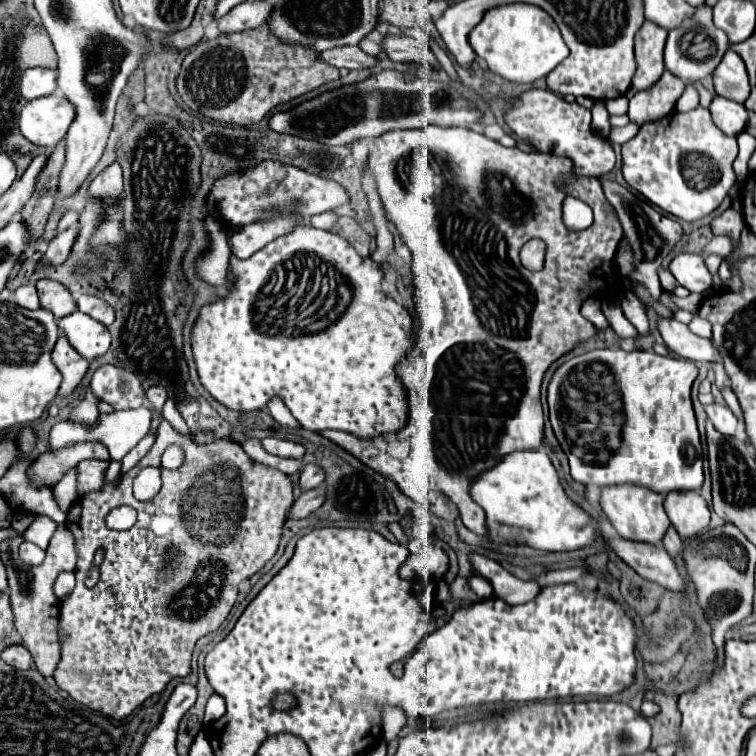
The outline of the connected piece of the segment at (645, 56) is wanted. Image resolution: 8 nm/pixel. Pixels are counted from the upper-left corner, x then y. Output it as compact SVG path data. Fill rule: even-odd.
M645 21L635 37L635 63L637 71L631 81L631 89L645 91L655 81L661 79L665 65L663 65L663 47L665 47L667 31L651 21Z

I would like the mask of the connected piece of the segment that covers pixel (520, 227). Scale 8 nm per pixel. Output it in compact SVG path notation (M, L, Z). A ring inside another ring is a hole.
M427 125L423 129L395 129L395 131L387 131L379 137L375 137L375 151L369 153L367 159L367 171L373 173L373 181L377 187L377 193L381 197L385 215L391 223L395 223L395 227L399 229L399 233L407 239L409 235L409 249L413 251L413 257L421 257L421 253L425 253L431 259L433 269L437 271L437 281L445 287L449 287L449 297L447 297L447 321L445 327L437 333L437 335L419 335L419 345L415 345L411 349L411 353L405 357L405 361L399 365L399 377L403 379L403 383L427 383L427 379L423 379L423 371L427 371L427 375L431 375L431 407L435 407L435 449L433 449L433 461L429 463L429 467L433 467L433 481L437 483L437 487L441 489L443 495L447 495L459 509L461 519L465 523L467 529L471 529L473 533L487 537L487 521L485 521L485 511L471 499L467 487L473 477L477 477L479 473L487 471L489 467L497 465L501 461L501 455L507 455L511 451L529 451L529 449L537 449L541 439L543 439L543 409L541 409L541 401L539 401L539 389L541 389L541 381L545 371L565 353L573 351L581 341L589 341L591 337L597 335L597 327L593 323L589 323L587 319L581 317L579 309L581 309L581 301L587 295L599 297L599 293L603 291L603 299L617 299L621 295L621 277L619 271L615 269L615 263L609 259L609 253L617 253L617 243L621 239L621 225L615 221L607 221L607 199L601 191L601 183L595 177L581 177L575 175L575 165L571 163L571 159L567 157L559 157L559 155L547 155L547 153L523 153L521 149L513 147L503 147L499 141L489 139L483 133L471 131L471 129L463 129L463 127L439 127L439 125ZM571 195L577 197L581 201L585 201L595 215L595 221L591 227L583 229L581 233L571 233L569 229L565 229L563 221L561 221L561 205L563 199ZM539 237L545 241L547 245L547 253L545 253L545 265L541 271L529 271L521 265L519 261L519 251L521 247L533 239Z

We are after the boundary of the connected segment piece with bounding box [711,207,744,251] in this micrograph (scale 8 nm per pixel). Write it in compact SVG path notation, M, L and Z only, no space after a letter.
M733 207L728 208L711 223L714 236L728 235L732 238L734 242L732 251L734 251L738 245L743 228L744 219Z

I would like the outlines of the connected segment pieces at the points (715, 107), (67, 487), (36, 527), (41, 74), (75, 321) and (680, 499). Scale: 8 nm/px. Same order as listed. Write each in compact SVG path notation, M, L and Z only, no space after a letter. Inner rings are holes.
M715 97L709 111L713 115L715 125L727 135L739 135L741 131L745 131L747 123L749 123L747 109L739 103L723 99L723 97Z
M75 469L69 471L53 489L55 501L59 503L59 509L63 509L63 513L69 513L69 509L73 507L77 493L75 493Z
M35 515L35 519L23 531L23 539L35 543L41 549L47 549L49 539L53 537L55 529L57 529L57 523L53 519L47 519L45 515Z
M35 67L27 69L21 77L21 95L31 101L43 95L51 95L57 91L57 71L55 69L45 69L45 67Z
M75 311L63 319L59 319L59 327L67 335L69 343L85 357L85 359L95 359L101 357L109 345L111 345L111 335L107 327L81 311Z
M699 491L667 493L665 511L681 539L691 539L709 527L709 509Z

